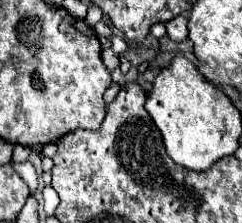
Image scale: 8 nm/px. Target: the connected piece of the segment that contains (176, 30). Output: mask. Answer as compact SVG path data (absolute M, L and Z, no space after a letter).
M177 16L173 20L169 20L167 24L167 36L175 42L183 42L187 38L187 20L183 16Z

